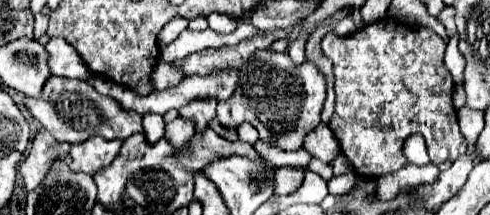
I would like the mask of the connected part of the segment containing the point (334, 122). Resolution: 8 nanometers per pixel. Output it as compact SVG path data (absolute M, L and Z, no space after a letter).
M385 17L385 19L381 19L381 21L375 21L375 23L367 25L367 29L359 29L359 31L355 31L353 35L343 37L343 41L341 41L339 35L329 33L329 35L323 39L321 49L323 49L323 53L335 63L335 79L337 79L337 81L335 81L335 93L337 93L335 115L333 115L329 127L331 127L331 131L335 133L339 145L341 145L341 151L343 151L343 155L347 157L347 161L351 163L351 167L355 169L357 177L361 177L361 179L377 179L377 177L381 177L381 175L395 173L397 169L405 167L407 161L405 161L405 157L403 157L403 141L405 141L409 135L413 135L413 133L421 133L421 135L425 137L425 141L427 141L427 151L429 151L429 159L431 159L435 165L439 165L439 163L443 163L443 161L455 161L457 157L461 157L461 155L467 151L465 137L463 137L461 131L459 131L457 111L455 111L455 107L453 107L453 79L451 79L449 71L447 71L445 65L443 65L445 43L443 43L443 39L441 39L433 29L411 27L411 25L407 25L407 23L401 23L399 19Z

